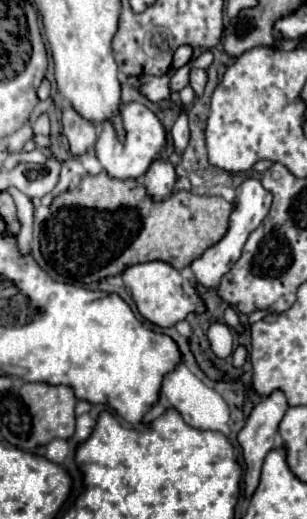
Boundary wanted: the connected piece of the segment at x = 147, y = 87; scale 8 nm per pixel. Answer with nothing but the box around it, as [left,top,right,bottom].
[138,75,170,103]

